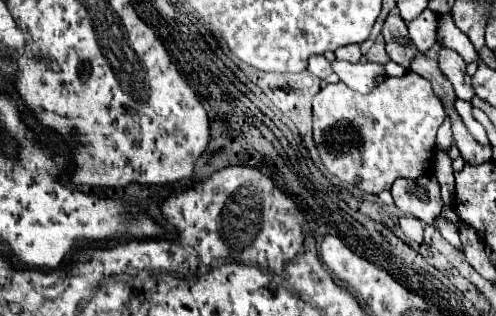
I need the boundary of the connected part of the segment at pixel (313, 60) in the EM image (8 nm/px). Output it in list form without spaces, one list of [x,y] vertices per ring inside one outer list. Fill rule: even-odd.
[[[310,56],[308,58],[308,68],[306,68],[310,74],[318,76],[318,78],[326,78],[328,74],[332,74],[332,68],[330,68],[330,62],[324,58],[324,56]]]

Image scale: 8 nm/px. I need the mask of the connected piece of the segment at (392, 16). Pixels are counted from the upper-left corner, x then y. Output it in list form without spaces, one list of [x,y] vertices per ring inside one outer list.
[[[392,10],[384,22],[382,28],[382,36],[386,40],[386,52],[390,56],[390,60],[394,60],[396,64],[408,68],[412,54],[416,54],[416,46],[412,44],[412,40],[408,38],[408,30],[406,30],[406,22],[400,18],[400,14],[396,10]]]

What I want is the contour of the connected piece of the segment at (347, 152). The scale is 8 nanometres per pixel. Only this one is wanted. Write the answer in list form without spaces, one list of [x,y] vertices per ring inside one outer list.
[[[406,72],[402,78],[386,78],[368,94],[354,92],[344,82],[328,84],[312,100],[312,132],[324,168],[338,180],[348,182],[368,194],[390,190],[398,178],[416,180],[430,172],[436,130],[444,122],[444,116],[444,106],[434,94],[432,84],[414,72]]]

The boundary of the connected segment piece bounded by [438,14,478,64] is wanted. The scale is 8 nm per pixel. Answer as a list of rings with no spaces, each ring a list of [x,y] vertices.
[[[444,14],[444,16],[438,18],[438,42],[440,42],[440,46],[458,52],[458,54],[464,58],[466,64],[478,60],[472,42],[470,42],[468,36],[454,24],[452,14]]]

